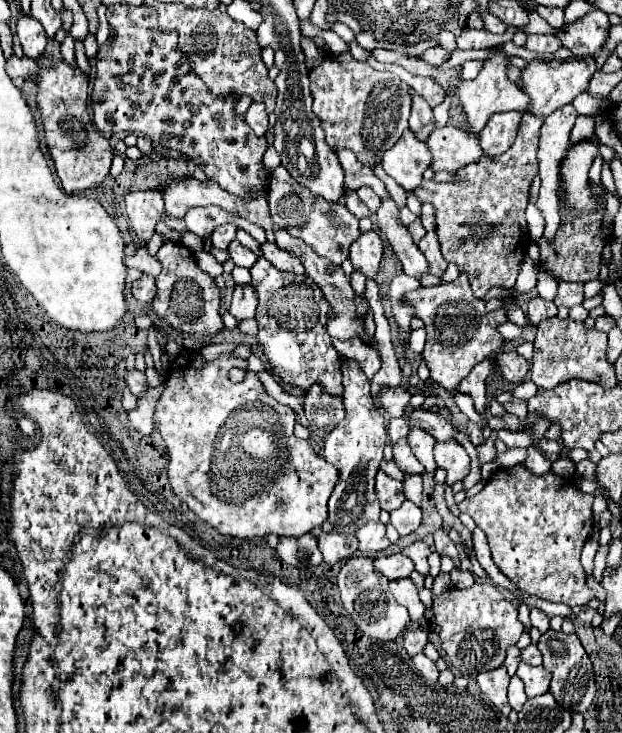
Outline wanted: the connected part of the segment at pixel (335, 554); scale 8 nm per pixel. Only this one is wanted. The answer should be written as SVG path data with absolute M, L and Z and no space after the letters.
M330 531L330 533L320 533L318 535L318 547L324 555L324 561L328 565L334 565L334 563L338 563L338 561L356 553L358 539L356 539L354 533L346 535L346 533Z

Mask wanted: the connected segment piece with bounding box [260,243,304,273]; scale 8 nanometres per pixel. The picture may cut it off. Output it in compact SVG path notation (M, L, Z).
M264 243L264 245L260 245L260 251L262 251L262 255L264 255L278 271L304 273L304 265L302 265L296 257L292 257L290 253L280 251L280 249L276 247L276 243Z

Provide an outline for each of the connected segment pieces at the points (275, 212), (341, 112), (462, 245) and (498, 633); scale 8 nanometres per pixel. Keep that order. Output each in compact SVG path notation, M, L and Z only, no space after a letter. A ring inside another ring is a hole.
M276 169L272 173L270 183L270 217L274 225L286 229L292 237L302 237L318 255L328 257L334 265L342 265L348 259L348 247L358 239L358 221L344 205L330 205L328 201L322 201L314 197L308 189L302 189L286 171Z
M328 53L318 67L310 71L310 93L312 93L312 111L320 119L324 133L326 133L326 143L332 151L338 149L350 149L356 153L358 161L374 167L382 161L384 151L388 151L408 129L408 117L410 117L410 87L396 77L394 73L388 71L376 71L364 61L356 61L350 53Z
M524 113L522 129L514 145L496 159L482 157L482 161L460 169L462 183L424 181L416 195L422 202L432 203L436 209L436 233L442 255L448 263L456 263L470 275L470 285L476 299L492 287L512 289L520 273L520 263L526 255L530 235L526 227L526 205L534 175L538 173L538 139L542 117Z
M474 583L468 589L448 589L442 595L434 595L432 611L448 663L470 677L502 667L506 649L516 645L524 631L518 621L518 609L492 583Z

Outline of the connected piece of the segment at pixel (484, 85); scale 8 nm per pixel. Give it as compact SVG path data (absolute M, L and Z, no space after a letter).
M494 51L484 61L484 67L478 73L476 79L460 83L460 87L458 87L458 99L460 99L462 107L466 109L466 113L468 113L468 123L472 127L470 135L482 131L484 125L486 125L486 121L494 113L498 113L498 111L522 111L524 113L530 107L530 97L522 89L518 89L518 85L514 81L510 81L510 77L508 77L508 65L510 65L508 57L504 53Z

